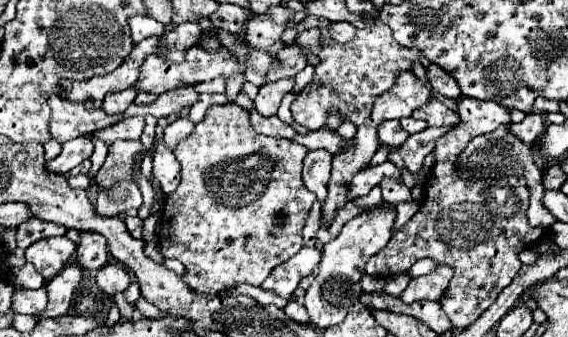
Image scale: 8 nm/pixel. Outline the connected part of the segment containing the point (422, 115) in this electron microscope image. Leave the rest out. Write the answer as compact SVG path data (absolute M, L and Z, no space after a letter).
M431 98L425 106L417 108L413 112L413 118L419 118L419 120L425 120L429 126L449 126L449 128L455 128L461 118L459 114L451 112L445 104L441 104L439 100Z

